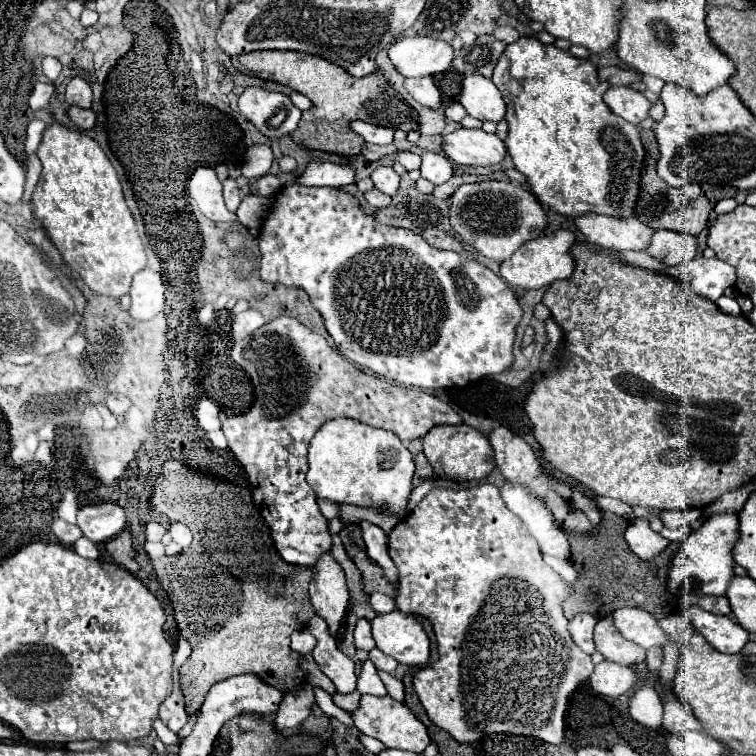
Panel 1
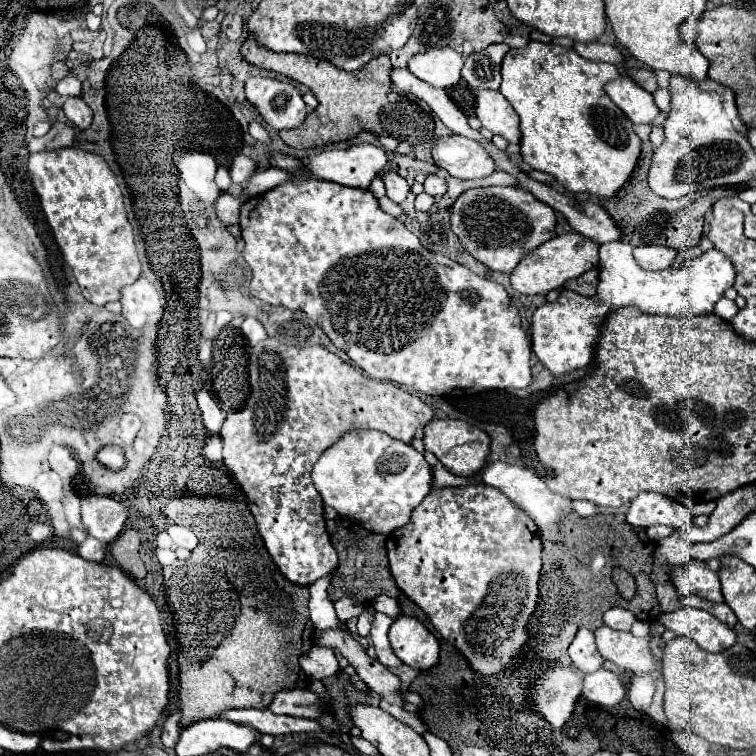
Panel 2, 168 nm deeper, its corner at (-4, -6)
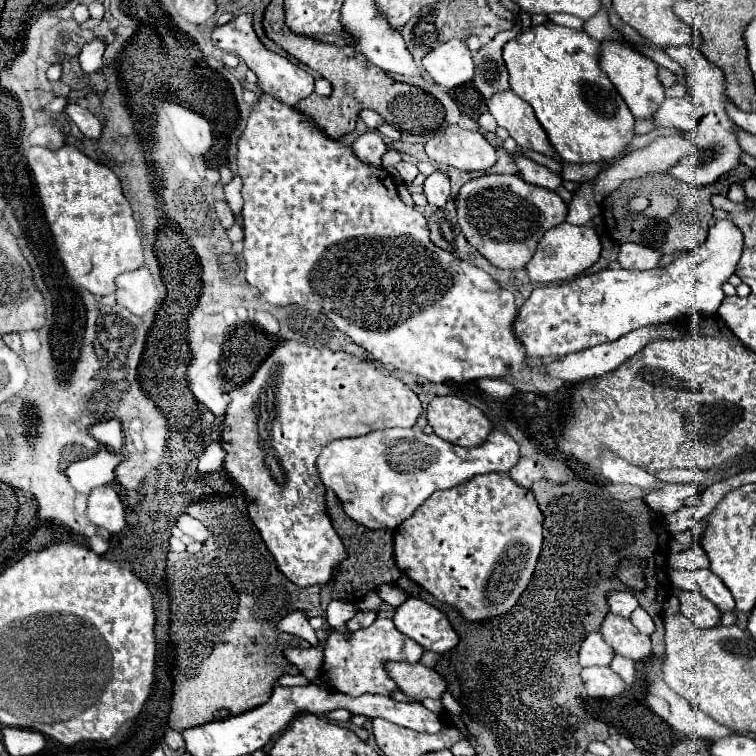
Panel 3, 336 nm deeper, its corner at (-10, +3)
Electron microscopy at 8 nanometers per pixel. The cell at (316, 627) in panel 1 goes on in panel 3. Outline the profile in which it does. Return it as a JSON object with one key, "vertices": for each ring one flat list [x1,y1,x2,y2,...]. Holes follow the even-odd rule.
{"vertices":[[292,612,292,614,288,614,286,618,282,618,282,620,278,622,278,630,288,632,288,634,294,634,294,636,300,636,300,638,308,640,310,646,320,644,318,636,316,636,316,632,312,630,312,626,308,624,304,612]]}

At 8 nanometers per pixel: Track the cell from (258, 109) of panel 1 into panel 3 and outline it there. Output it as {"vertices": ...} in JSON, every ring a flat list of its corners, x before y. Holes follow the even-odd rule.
{"vertices":[[242,14,242,16,230,20,228,24,220,26,218,32,220,32,220,34,218,34,218,40,220,40,218,44,220,44,220,48,226,48,226,52,232,52,232,54,244,58,246,66,248,66,248,68,256,74,256,78,258,78,258,88,260,88,260,92,270,94,270,96,274,96,276,100,280,100,282,104,288,104,288,106,296,106,300,100,304,100,306,96,312,94,312,90,314,90,314,78,312,78,306,70,302,70,302,68,298,68,296,64,292,64,288,58,284,58,284,56,276,54,276,52,268,52,268,50,260,44,260,40,256,38,256,34,254,34,254,30,252,30,252,16]]}

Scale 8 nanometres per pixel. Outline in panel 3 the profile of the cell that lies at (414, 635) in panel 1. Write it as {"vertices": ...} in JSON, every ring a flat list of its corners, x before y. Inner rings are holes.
{"vertices":[[408,598,394,614,396,628,418,642,424,650,444,654,458,644,458,636,448,618,420,598]]}

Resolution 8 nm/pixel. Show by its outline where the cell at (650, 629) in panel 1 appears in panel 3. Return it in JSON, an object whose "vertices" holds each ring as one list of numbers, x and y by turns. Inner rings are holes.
{"vertices":[[612,592,608,596,608,604,610,604,610,612,622,618,630,618,630,614,638,608,638,600,630,592]]}

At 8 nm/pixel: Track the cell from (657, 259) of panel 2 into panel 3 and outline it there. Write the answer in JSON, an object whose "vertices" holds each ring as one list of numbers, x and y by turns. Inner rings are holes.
{"vertices":[[622,244,618,254,618,264,630,270,650,270,662,260,662,254,640,244]]}

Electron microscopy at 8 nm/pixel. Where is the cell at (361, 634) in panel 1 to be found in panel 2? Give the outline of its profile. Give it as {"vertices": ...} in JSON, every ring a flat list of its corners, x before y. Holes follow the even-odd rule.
{"vertices":[[368,607,368,611,364,611,362,615,358,615,358,633,362,637,366,637,370,633,370,627,372,627,372,617,374,617,374,609]]}

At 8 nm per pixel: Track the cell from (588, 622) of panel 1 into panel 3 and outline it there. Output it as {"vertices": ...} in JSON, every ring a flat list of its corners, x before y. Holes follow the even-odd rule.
{"vertices":[[592,632,582,642,578,658,582,666,608,666,614,658,614,650,602,640,600,632]]}

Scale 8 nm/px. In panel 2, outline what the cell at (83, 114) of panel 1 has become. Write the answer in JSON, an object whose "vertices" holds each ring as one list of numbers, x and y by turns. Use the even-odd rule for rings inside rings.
{"vertices":[[54,123,52,129,44,137,34,137,28,143,30,153,38,151,54,151,62,147,72,147,74,143,74,129,66,123]]}

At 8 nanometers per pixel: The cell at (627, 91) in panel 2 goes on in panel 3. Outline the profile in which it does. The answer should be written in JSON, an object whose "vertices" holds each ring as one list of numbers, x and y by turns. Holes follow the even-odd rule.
{"vertices":[[626,42,604,44,602,54,600,54,600,68,608,74,610,82,616,86,616,90,620,92,620,96,628,104,634,118,652,118,654,112,660,108,660,104,666,98,664,96,664,86,660,84,660,80,656,76,658,66,650,58,646,58,644,54,636,52]]}

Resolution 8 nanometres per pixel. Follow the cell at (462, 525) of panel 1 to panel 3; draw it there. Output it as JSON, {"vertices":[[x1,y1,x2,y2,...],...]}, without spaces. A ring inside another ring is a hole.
{"vertices":[[482,474,460,486,436,490,404,520,394,532,394,558,398,568,436,600,458,610,464,620,482,622,508,612,528,588,544,542,542,524,544,516,528,488,518,486,508,474]]}

